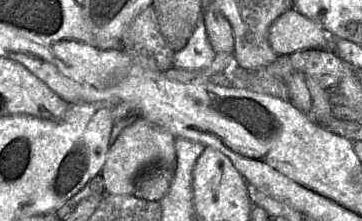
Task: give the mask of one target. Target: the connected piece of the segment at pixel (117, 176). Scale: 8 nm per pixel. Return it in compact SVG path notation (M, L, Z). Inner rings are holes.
M139 116L121 131L109 148L105 164L99 174L104 179L107 194L135 195L135 182L139 174L153 163L176 168L175 137L166 129Z

